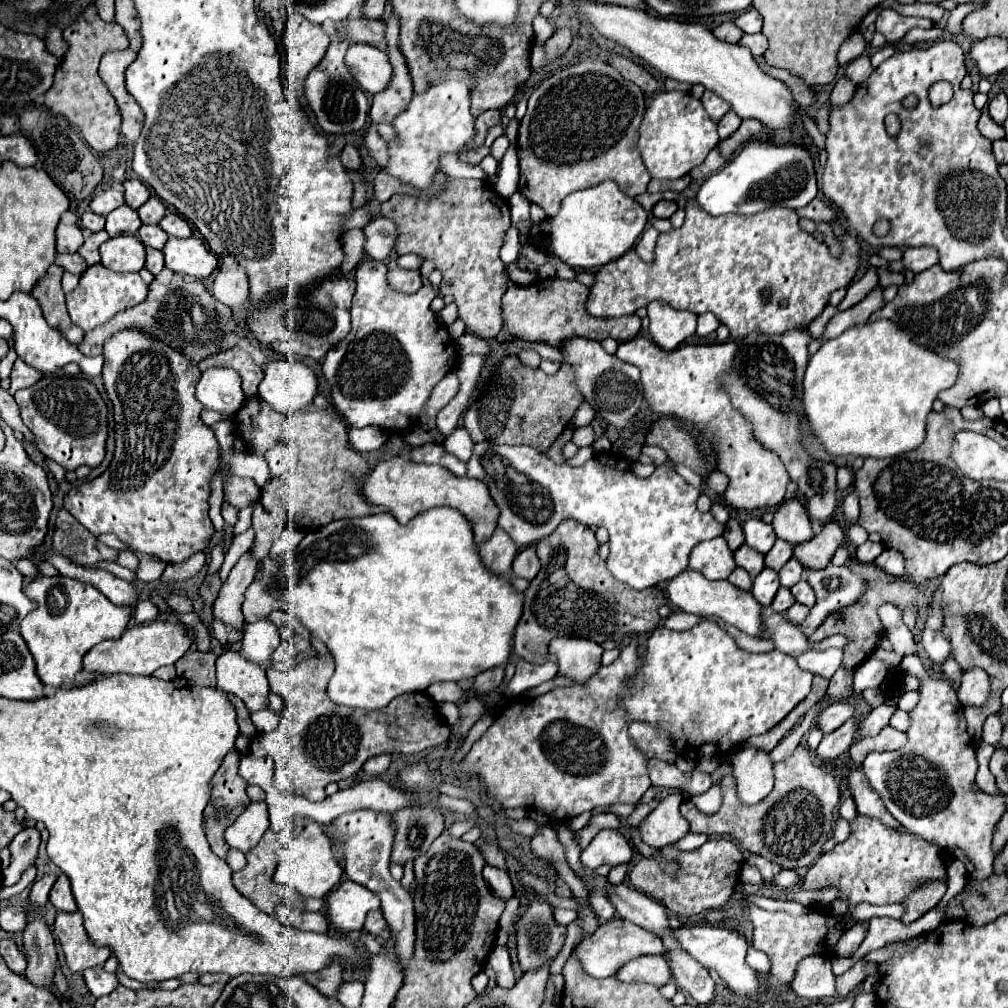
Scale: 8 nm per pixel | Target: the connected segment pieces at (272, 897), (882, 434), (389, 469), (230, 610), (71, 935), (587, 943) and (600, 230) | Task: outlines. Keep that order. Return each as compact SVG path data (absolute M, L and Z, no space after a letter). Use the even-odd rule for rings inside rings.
M263 834L261 842L247 854L245 870L233 874L235 888L267 914L273 914L279 902L303 906L301 894L297 894L293 888L285 888L273 882L273 872L277 866L277 860L273 856L275 848L275 836Z
M877 320L877 322L867 322L867 324L861 324L861 326L847 328L841 336L837 336L833 340L827 340L817 350L817 354L809 360L809 366L807 366L807 372L805 372L803 406L805 406L805 414L811 422L817 438L823 442L823 446L829 454L833 454L833 456L863 456L863 458L869 458L869 456L873 456L873 458L891 458L891 456L897 456L897 454L903 454L903 452L913 452L925 440L927 414L931 412L931 406L933 406L937 394L945 388L951 388L955 384L957 376L959 376L959 366L953 360L941 358L939 354L931 354L929 348L923 348L917 342L913 342L899 326L895 326L895 322Z
M401 456L389 458L385 462L379 462L363 480L363 496L375 504L375 506L385 506L389 512L395 516L399 524L407 524L413 516L435 508L435 506L451 506L459 510L463 516L473 526L475 532L475 542L487 540L495 526L497 526L497 510L495 504L491 502L487 486L483 482L473 480L473 478L457 478L443 466L429 466L429 464L415 464L411 460L405 460Z
M247 552L239 558L239 562L233 566L227 582L221 586L217 600L213 602L213 618L233 626L235 630L245 630L245 618L241 612L243 600L245 600L245 590L253 582L257 562L255 558Z
M57 912L53 932L61 942L61 948L65 952L67 966L71 972L83 972L87 968L103 964L109 956L109 948L99 948L93 944L89 938L85 926L83 926L83 916L79 912Z
M609 920L605 924L601 924L591 936L583 938L577 946L575 946L575 956L581 962L583 970L593 976L593 978L609 978L615 974L615 970L619 970L619 966L623 966L625 962L629 962L631 958L643 956L643 954L665 954L665 948L661 944L661 940L647 932L645 928L627 922L627 920Z
M605 180L597 186L569 194L563 200L559 216L545 218L539 223L532 222L528 202L519 191L509 197L512 225L517 226L519 232L525 230L530 242L540 250L557 254L561 262L577 268L599 268L621 258L633 248L647 224L647 212L643 206L635 198L623 194L613 180Z

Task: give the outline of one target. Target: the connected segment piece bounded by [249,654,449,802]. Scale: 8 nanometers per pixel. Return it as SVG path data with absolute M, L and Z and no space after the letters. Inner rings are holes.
M311 656L293 670L267 670L269 686L283 702L281 722L273 732L257 734L251 740L253 758L271 756L275 764L273 786L281 792L299 794L311 802L323 800L325 786L355 776L361 766L377 754L419 754L449 738L449 726L439 716L437 704L423 692L401 694L379 710L339 706L327 696L327 682L333 674L333 656Z

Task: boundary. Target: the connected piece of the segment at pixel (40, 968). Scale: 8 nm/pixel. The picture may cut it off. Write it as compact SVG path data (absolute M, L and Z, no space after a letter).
M35 920L35 922L27 924L27 928L23 932L21 950L29 962L25 976L31 978L31 982L35 982L37 986L51 988L57 952L55 952L53 934L47 928L45 920Z

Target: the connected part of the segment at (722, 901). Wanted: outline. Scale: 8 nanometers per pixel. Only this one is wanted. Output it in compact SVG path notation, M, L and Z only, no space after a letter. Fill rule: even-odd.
M713 838L707 840L701 848L685 852L675 848L673 844L667 844L665 848L659 850L661 860L657 858L641 858L633 870L629 872L629 884L651 896L653 900L661 902L669 912L681 918L691 918L697 914L707 914L709 910L721 908L729 902L731 894L735 892L735 884L739 882L739 872L745 862L741 848L725 838ZM663 862L677 862L679 870L677 872L665 872Z

